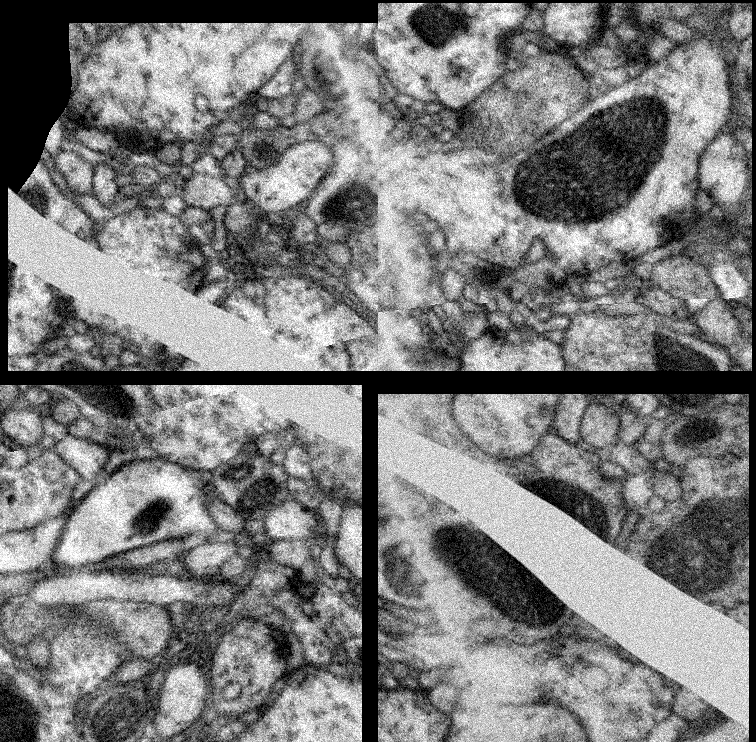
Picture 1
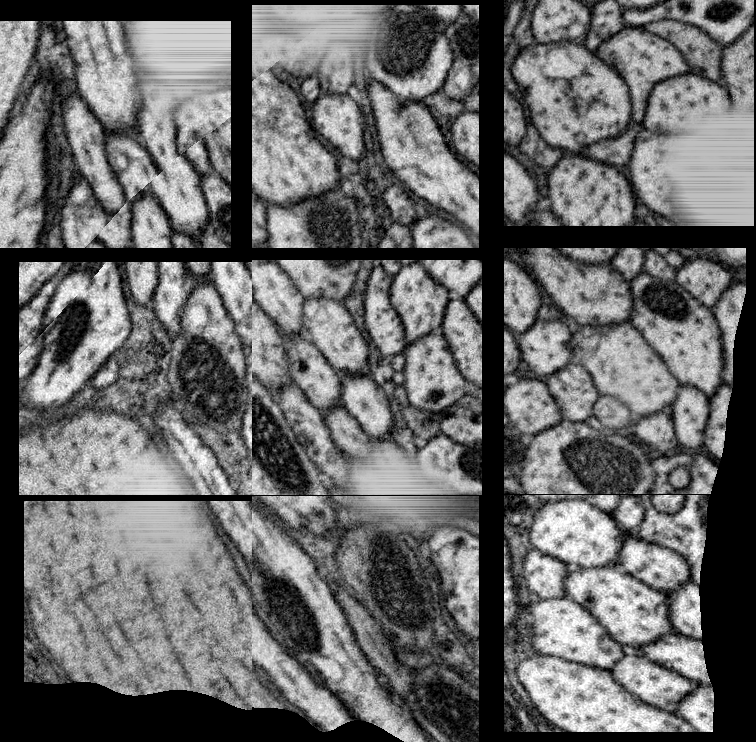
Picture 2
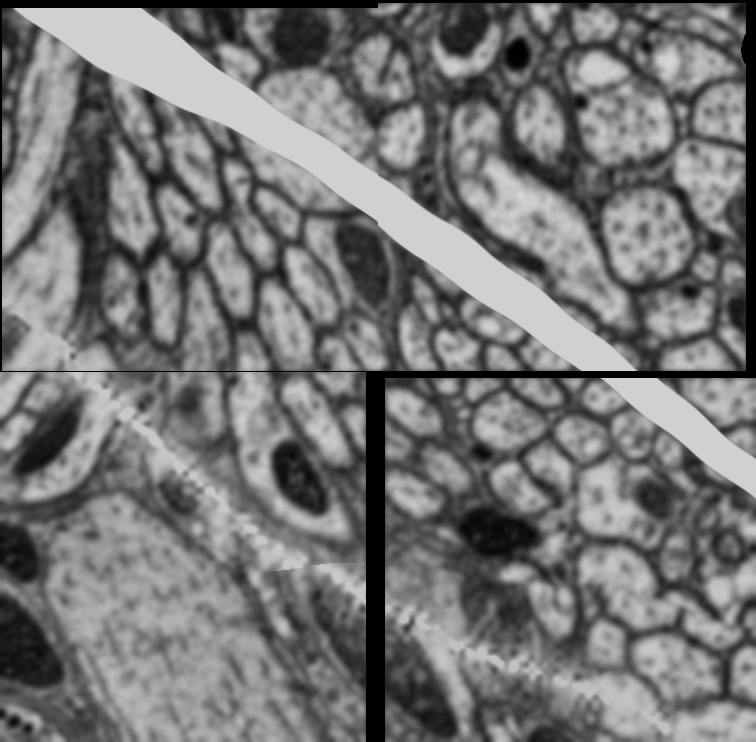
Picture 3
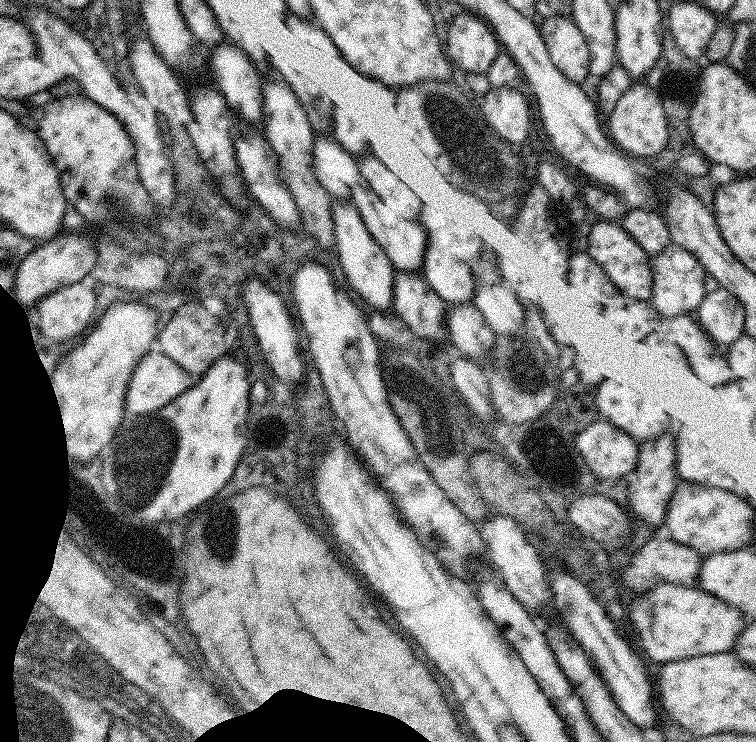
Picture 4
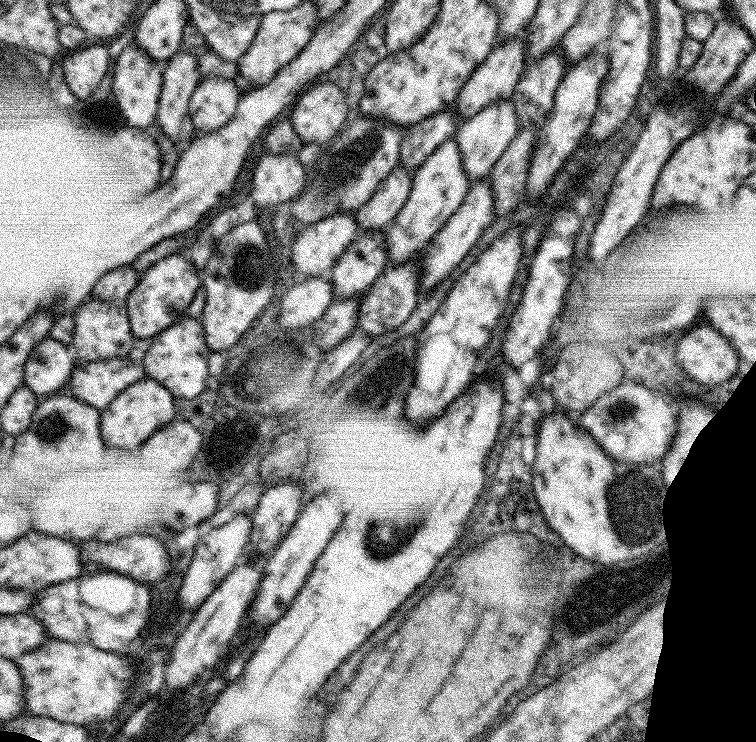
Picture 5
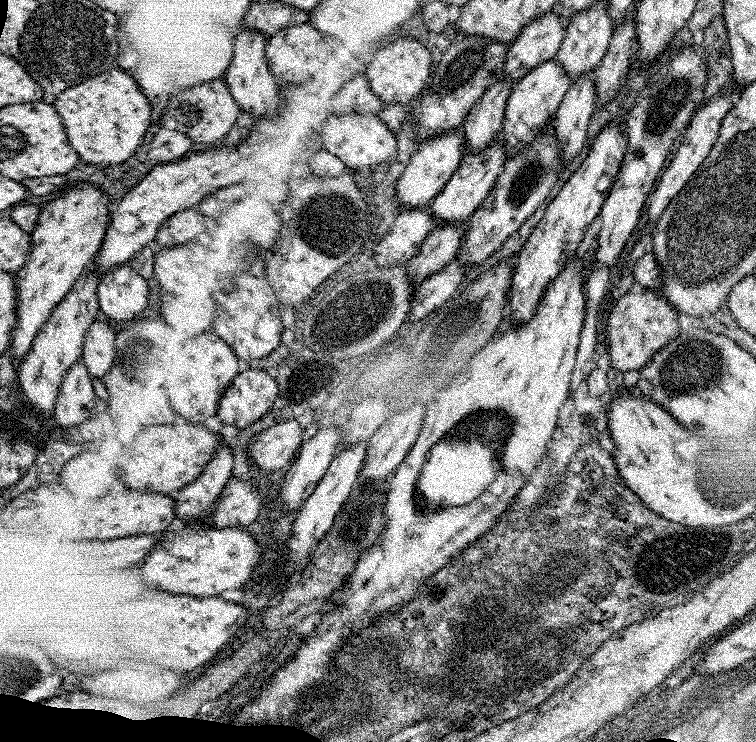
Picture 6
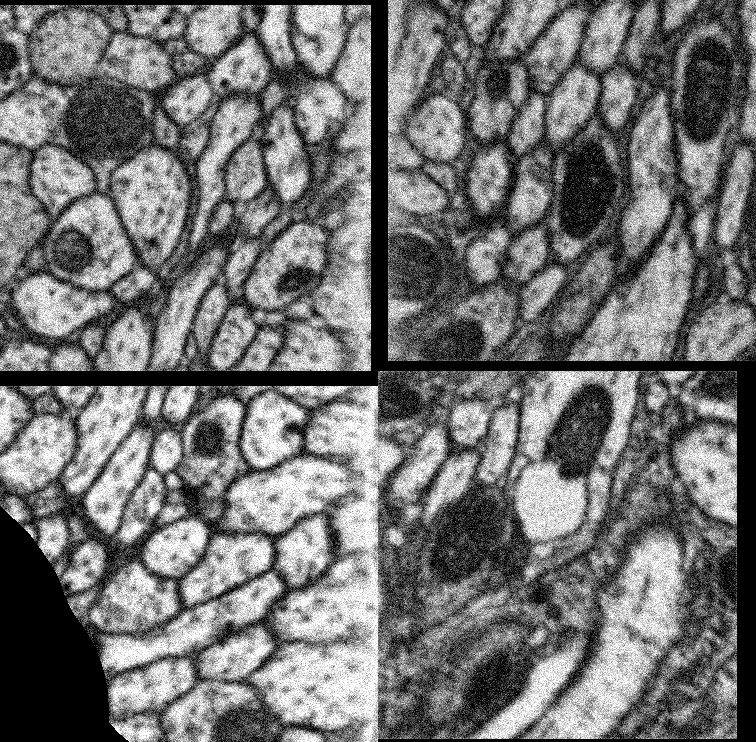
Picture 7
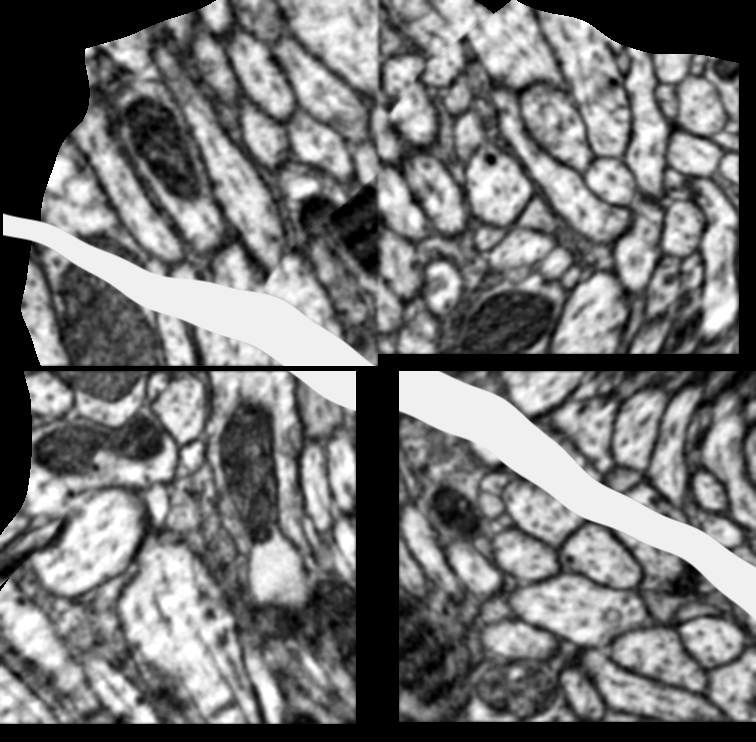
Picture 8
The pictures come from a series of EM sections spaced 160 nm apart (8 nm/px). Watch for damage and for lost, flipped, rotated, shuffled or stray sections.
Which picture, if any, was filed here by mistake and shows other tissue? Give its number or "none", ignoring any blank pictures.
1

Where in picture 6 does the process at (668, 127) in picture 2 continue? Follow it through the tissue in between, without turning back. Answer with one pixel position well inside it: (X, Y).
(3, 83)

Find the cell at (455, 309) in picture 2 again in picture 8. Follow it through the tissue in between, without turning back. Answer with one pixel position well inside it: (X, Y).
(590, 331)

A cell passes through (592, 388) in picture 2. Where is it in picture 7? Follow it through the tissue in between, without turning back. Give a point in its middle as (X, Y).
(166, 453)

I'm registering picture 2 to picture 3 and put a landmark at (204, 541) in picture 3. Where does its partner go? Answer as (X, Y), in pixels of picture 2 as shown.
(191, 478)

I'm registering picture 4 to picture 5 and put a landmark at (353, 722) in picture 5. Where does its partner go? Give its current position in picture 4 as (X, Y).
(406, 705)

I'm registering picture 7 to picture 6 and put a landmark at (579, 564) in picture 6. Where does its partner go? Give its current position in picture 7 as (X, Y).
(669, 582)

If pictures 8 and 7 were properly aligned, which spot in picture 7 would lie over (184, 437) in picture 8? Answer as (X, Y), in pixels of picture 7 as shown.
(667, 385)

